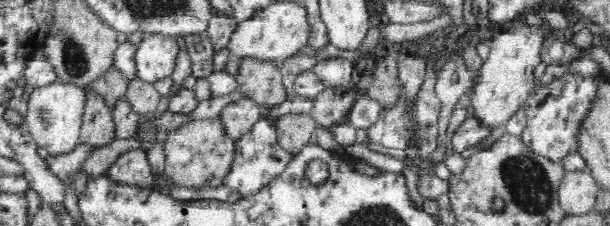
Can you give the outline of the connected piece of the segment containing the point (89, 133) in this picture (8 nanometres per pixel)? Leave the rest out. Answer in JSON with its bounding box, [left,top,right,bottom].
[80,90,116,152]

